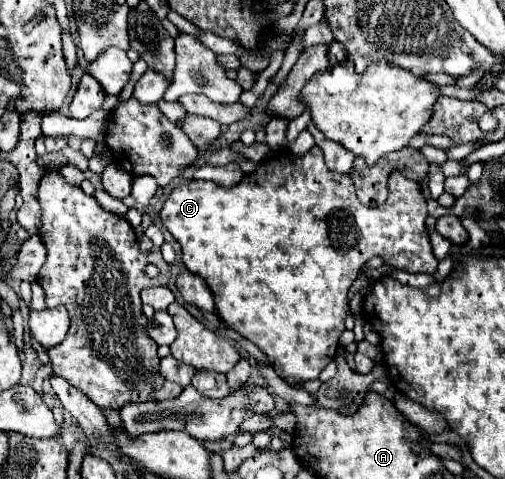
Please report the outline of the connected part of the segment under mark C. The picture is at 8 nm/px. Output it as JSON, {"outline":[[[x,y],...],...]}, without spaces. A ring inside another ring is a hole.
{"outline":[[[319,147],[309,149],[305,155],[287,155],[285,153],[285,163],[281,163],[281,159],[277,161],[277,165],[271,163],[261,163],[253,173],[247,173],[247,177],[243,181],[239,181],[233,187],[221,187],[215,181],[203,181],[203,179],[183,179],[167,197],[167,201],[163,203],[163,209],[159,213],[163,225],[167,227],[167,231],[177,239],[177,243],[183,249],[183,263],[185,267],[199,275],[213,291],[215,295],[215,307],[219,317],[233,327],[239,335],[243,335],[245,339],[249,339],[251,343],[255,343],[273,363],[273,369],[279,373],[279,377],[283,381],[287,381],[289,385],[297,385],[309,379],[317,379],[319,373],[333,361],[335,351],[339,347],[339,337],[345,331],[345,311],[347,311],[347,291],[351,287],[351,283],[355,281],[357,273],[361,271],[361,267],[375,255],[383,257],[385,263],[397,267],[397,269],[405,269],[409,273],[429,273],[433,275],[437,269],[437,259],[431,251],[429,245],[429,235],[425,233],[425,219],[427,219],[427,205],[425,205],[425,197],[421,193],[419,183],[407,179],[405,175],[401,175],[399,171],[393,171],[389,175],[389,187],[391,193],[387,197],[387,201],[381,207],[365,207],[357,195],[355,195],[355,187],[349,175],[341,175],[331,171],[325,165],[323,159],[323,151],[319,151]]]}

